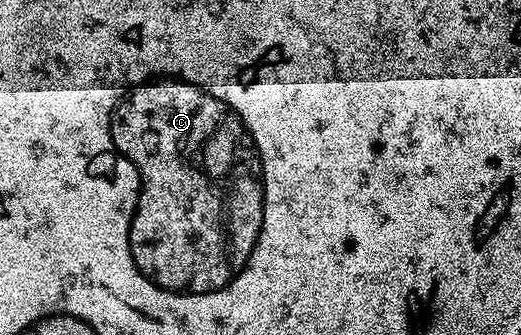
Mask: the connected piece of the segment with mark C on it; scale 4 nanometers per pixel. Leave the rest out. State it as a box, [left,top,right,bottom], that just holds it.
[111,79,263,285]

